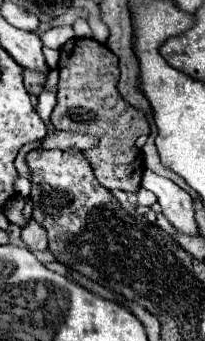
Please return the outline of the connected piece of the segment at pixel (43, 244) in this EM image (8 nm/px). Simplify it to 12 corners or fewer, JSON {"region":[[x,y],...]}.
{"region":[[33,219],[21,237],[31,251],[47,251],[47,235]]}

